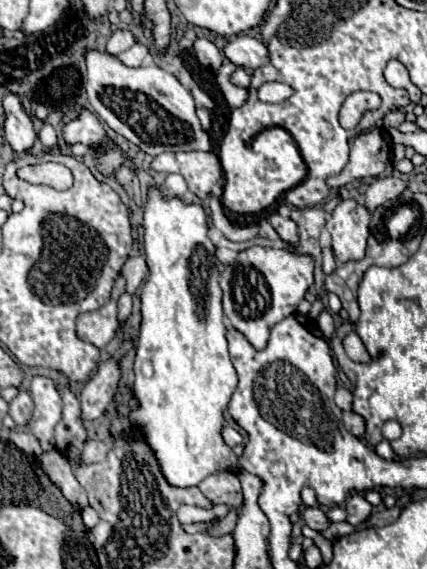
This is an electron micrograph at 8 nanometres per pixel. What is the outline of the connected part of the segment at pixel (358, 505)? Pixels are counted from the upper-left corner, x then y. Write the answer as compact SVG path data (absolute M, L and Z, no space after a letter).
M354 494L346 502L346 512L348 512L348 522L352 526L358 526L358 524L362 524L362 522L368 520L368 516L372 512L372 504L362 494Z

